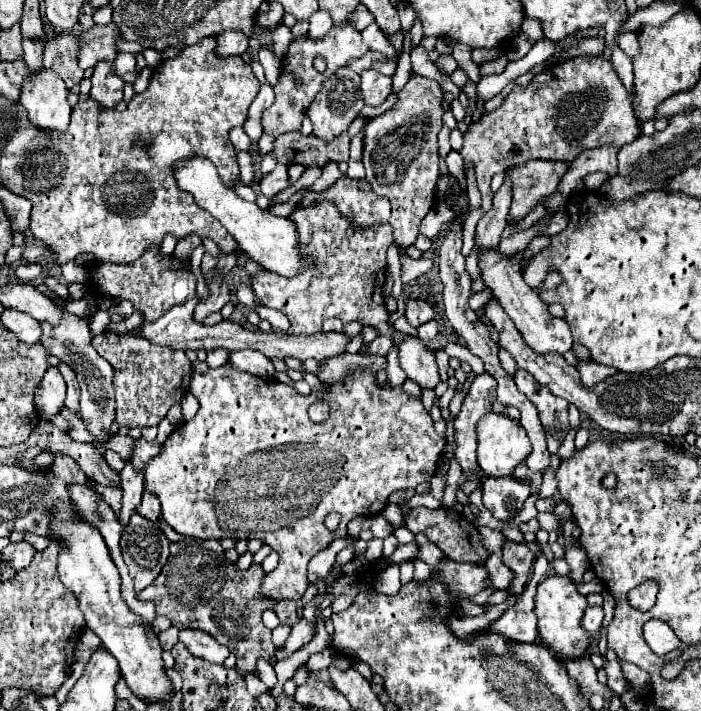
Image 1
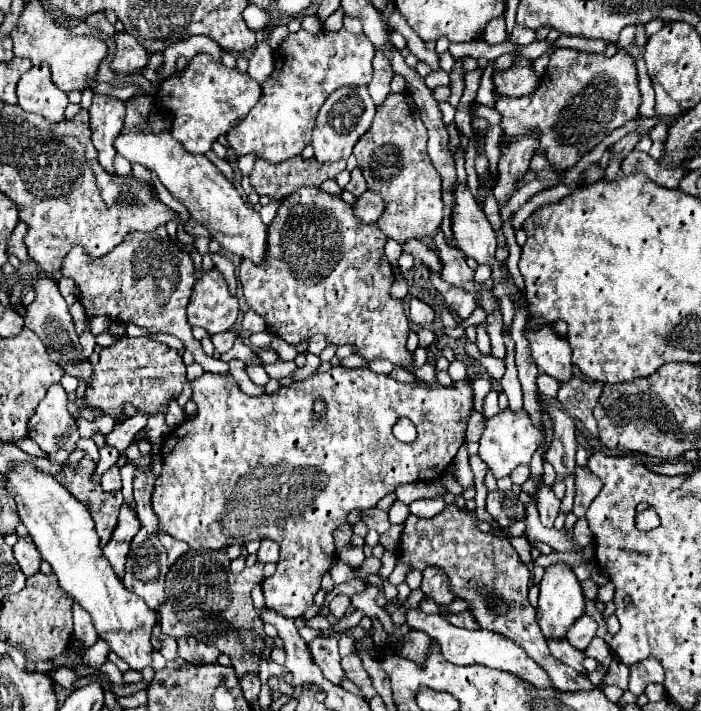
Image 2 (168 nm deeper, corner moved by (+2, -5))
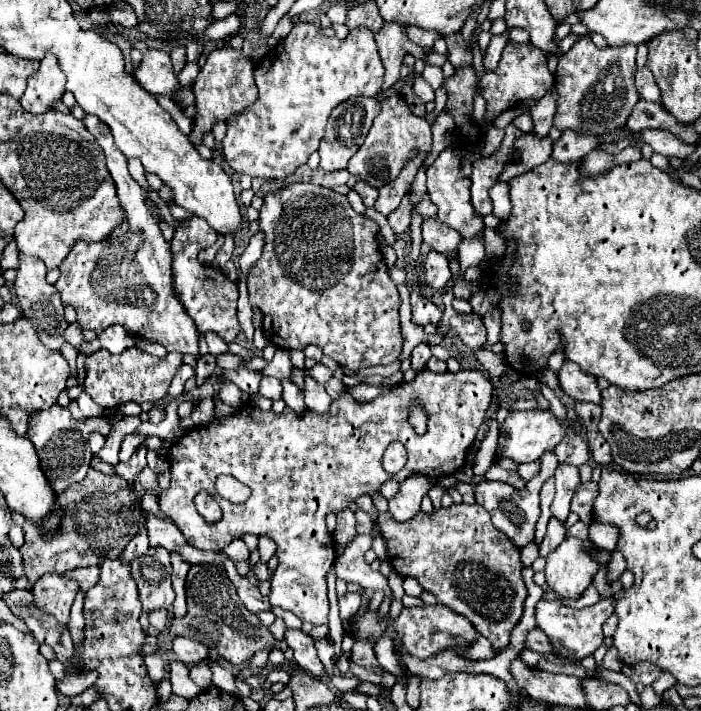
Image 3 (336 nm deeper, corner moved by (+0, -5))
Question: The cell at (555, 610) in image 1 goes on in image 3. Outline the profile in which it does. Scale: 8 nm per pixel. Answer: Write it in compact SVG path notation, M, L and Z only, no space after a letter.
M567 536L549 556L547 556L547 584L561 598L579 598L585 588L591 586L599 564L591 556L597 550L589 540L579 540Z

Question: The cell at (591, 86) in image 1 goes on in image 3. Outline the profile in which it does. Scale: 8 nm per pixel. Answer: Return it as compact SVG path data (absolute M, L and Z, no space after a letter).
M581 36L581 40L559 58L555 88L559 92L559 106L555 114L555 126L563 130L583 132L583 134L603 134L615 132L625 126L629 110L633 110L633 102L637 102L639 94L635 90L635 54L637 46L607 46L597 48L589 36Z

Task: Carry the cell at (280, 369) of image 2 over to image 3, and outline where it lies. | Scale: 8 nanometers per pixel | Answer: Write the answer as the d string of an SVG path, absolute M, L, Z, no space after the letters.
M225 352L225 354L217 356L217 366L221 366L223 370L235 370L241 362L243 362L243 358L239 358L237 354L229 354L229 352Z

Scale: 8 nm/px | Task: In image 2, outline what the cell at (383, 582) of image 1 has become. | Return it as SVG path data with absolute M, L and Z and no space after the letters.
M449 504L441 514L435 514L433 518L419 518L411 514L405 520L397 566L387 580L393 586L399 586L405 580L409 568L417 570L425 570L427 566L443 568L445 574L449 576L451 592L457 598L469 602L469 610L475 614L477 624L481 628L507 634L507 638L519 642L519 646L525 648L527 656L533 658L539 666L543 666L543 670L547 670L547 676L551 678L557 690L563 692L593 690L595 686L591 686L585 674L579 674L569 666L563 666L559 660L551 656L547 640L539 630L535 608L531 608L527 602L527 590L531 580L529 566L519 558L509 540L501 540L495 538L493 534L481 532L475 526L475 520L477 516L463 514L457 504Z

